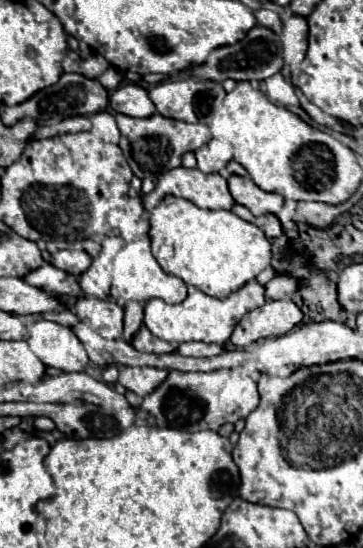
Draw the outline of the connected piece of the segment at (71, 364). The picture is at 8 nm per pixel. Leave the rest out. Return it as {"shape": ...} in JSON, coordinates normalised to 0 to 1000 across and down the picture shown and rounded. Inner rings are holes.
{"shape":[[[127,582],[99,589],[72,589],[72,586],[61,589],[66,589],[72,626],[127,670],[149,670],[165,677],[237,673],[242,648],[198,600]]]}

